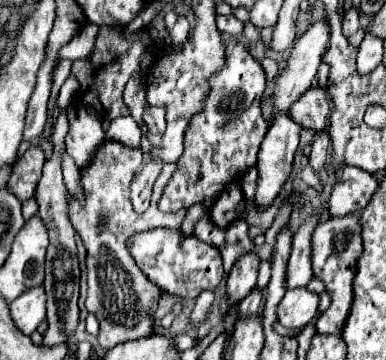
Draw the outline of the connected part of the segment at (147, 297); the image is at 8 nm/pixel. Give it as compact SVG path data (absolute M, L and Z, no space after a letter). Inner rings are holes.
M105 141L97 147L97 153L93 155L89 167L85 165L81 169L81 187L85 201L81 203L67 191L67 203L69 203L69 219L75 229L75 233L81 237L85 249L87 249L87 279L89 279L89 291L85 307L93 315L101 315L101 339L103 343L125 343L131 339L147 337L151 335L153 327L153 311L157 307L157 301L161 297L159 287L151 283L143 273L139 273L139 267L135 267L135 261L131 259L127 251L127 239L135 233L143 233L147 229L155 227L167 227L175 229L181 227L187 209L179 209L173 213L163 213L157 207L161 194L172 174L175 172L176 163L164 164L161 173L153 185L151 207L147 213L135 213L131 207L129 197L129 185L131 179L141 165L141 149L123 147L115 141ZM105 219L107 227L99 231L99 221Z

